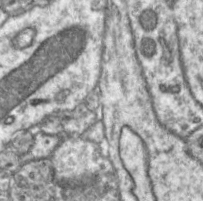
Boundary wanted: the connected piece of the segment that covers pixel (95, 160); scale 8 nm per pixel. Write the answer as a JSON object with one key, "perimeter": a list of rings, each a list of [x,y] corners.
{"perimeter":[[[62,135],[50,159],[57,182],[81,185],[93,180],[107,157],[106,139],[96,144],[78,135]]]}

